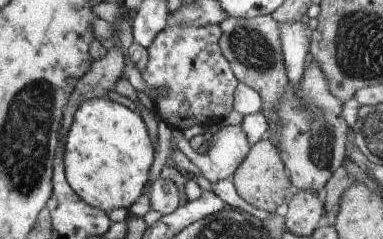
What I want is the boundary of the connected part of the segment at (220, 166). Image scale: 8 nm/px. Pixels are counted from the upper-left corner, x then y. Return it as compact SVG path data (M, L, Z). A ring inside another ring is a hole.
M222 126L214 135L208 137L208 154L201 155L190 146L183 132L172 130L174 147L177 147L201 171L211 184L220 179L231 179L250 150L247 135L241 126Z

